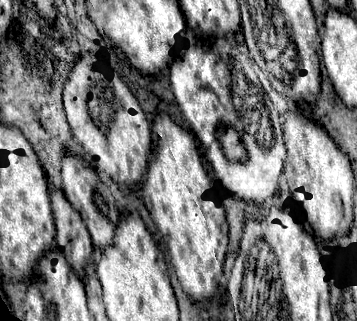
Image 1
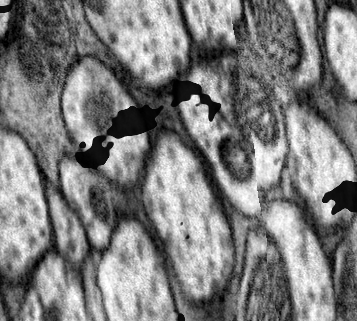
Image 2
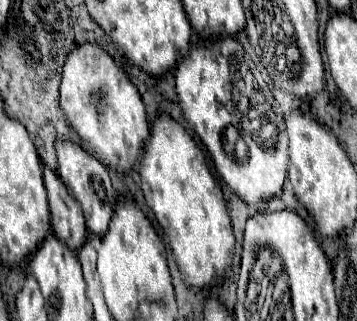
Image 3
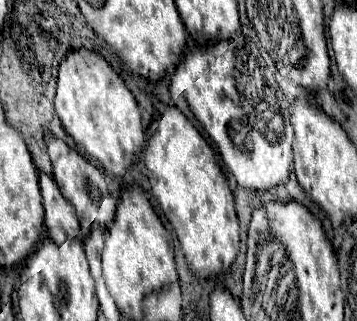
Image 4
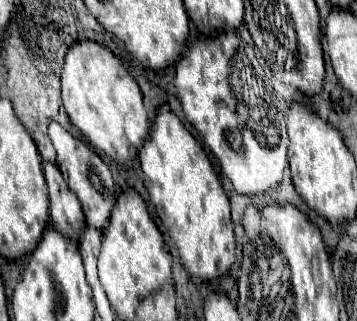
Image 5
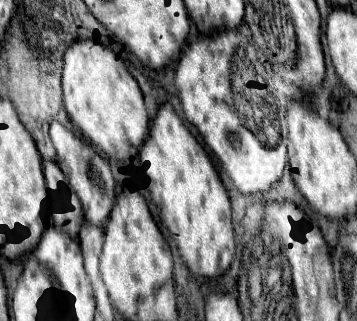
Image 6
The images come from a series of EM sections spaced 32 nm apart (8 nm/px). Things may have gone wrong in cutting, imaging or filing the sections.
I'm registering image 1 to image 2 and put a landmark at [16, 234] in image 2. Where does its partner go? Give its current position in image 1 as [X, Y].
[18, 229]

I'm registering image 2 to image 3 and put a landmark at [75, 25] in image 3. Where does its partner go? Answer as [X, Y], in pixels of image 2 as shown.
[76, 37]

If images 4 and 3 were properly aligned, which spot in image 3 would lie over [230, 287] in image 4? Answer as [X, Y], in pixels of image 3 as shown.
[225, 294]

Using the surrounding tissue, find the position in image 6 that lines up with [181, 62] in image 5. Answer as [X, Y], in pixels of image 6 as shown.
[181, 62]

